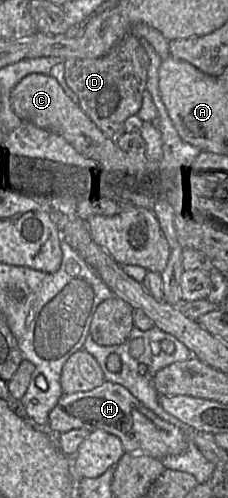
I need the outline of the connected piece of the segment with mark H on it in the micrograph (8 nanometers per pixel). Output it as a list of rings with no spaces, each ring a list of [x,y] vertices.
[[[109,381],[90,391],[63,394],[49,413],[48,425],[52,432],[60,434],[72,429],[104,430],[121,440],[125,452],[159,460],[179,455],[189,445],[179,428],[160,418],[125,387]]]

